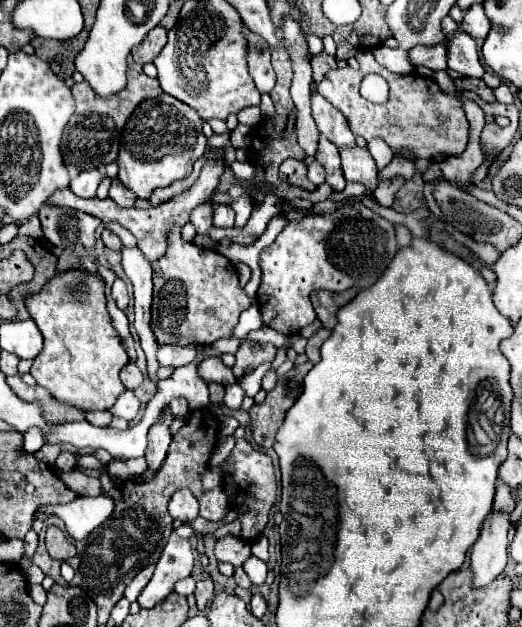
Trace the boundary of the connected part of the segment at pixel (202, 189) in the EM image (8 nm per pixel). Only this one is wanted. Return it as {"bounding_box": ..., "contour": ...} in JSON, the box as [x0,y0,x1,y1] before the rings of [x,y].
{"bounding_box":[46,161,224,263],"contour":[[[214,161],[214,163],[208,163],[198,181],[182,195],[176,195],[174,199],[158,205],[158,207],[150,207],[150,209],[124,209],[124,207],[118,207],[112,199],[82,199],[78,195],[74,195],[68,187],[64,189],[58,189],[54,191],[54,195],[50,195],[50,199],[46,201],[46,205],[56,205],[56,207],[70,207],[70,209],[76,209],[76,211],[84,211],[88,215],[94,215],[98,217],[102,223],[120,223],[122,227],[126,227],[136,239],[138,239],[138,249],[146,255],[146,259],[152,263],[154,259],[160,259],[164,253],[166,253],[166,235],[170,233],[170,227],[182,227],[190,221],[190,213],[202,205],[210,195],[212,191],[218,187],[218,181],[220,181],[220,175],[222,175],[222,165],[224,161]]]}

